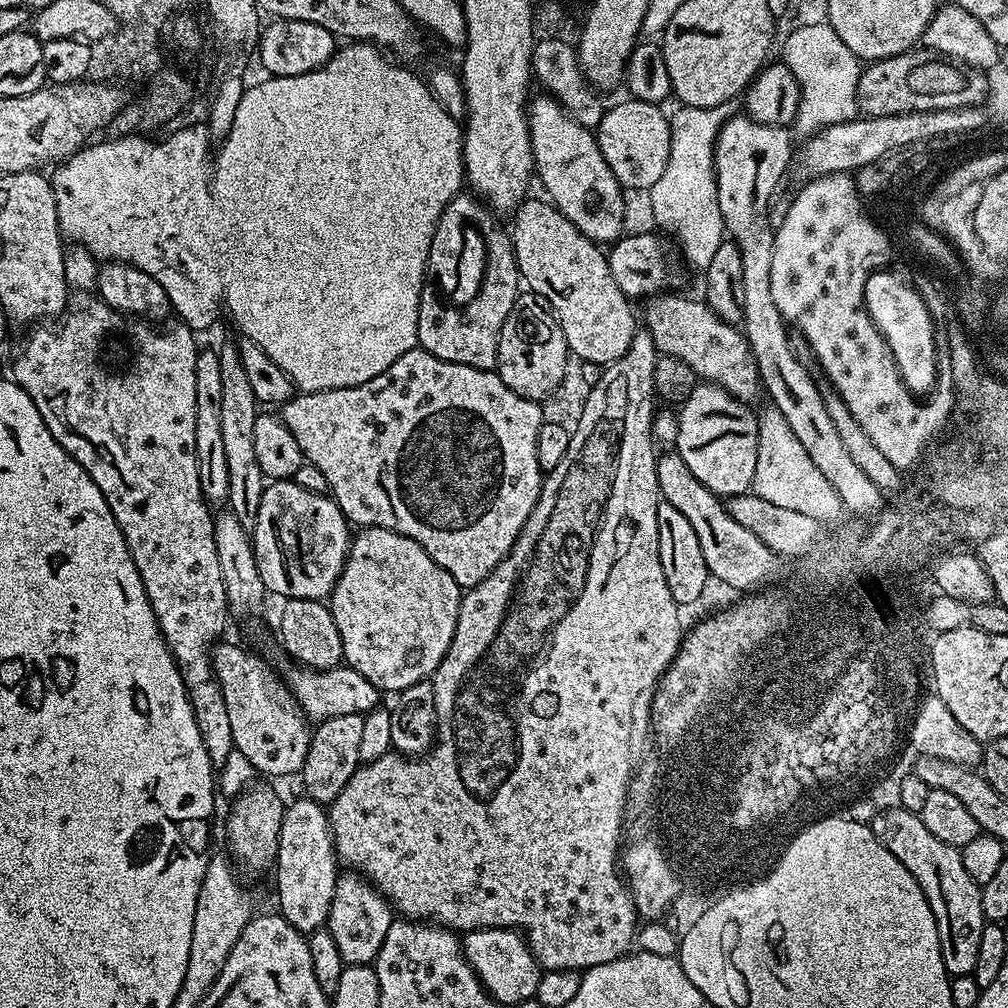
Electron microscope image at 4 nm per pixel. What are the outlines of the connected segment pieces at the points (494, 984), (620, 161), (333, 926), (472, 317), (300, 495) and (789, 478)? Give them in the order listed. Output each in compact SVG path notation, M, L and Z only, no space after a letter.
M480 928L477 932L465 932L462 936L462 955L475 973L480 987L502 1006L519 1006L524 1000L532 1000L542 975L539 962L532 957L528 942L521 933L511 928Z
M624 98L621 104L609 107L600 125L594 130L602 158L614 174L614 178L625 189L649 190L658 181L670 154L671 126L665 109L658 104Z
M341 879L336 886L336 893L328 911L326 929L338 948L338 954L345 965L371 965L380 953L382 942L386 938L388 928L394 923L394 914L388 902L363 879Z
M464 195L452 197L430 242L428 271L418 306L418 344L446 362L492 370L496 367L500 331L517 303L516 283L519 285L522 277L516 267L509 233L496 225L493 213L475 195Z
M295 479L274 480L265 487L256 511L256 522L250 532L252 550L260 571L260 583L265 589L277 592L280 598L310 598L320 600L320 567L332 539L345 523L331 495L319 496L296 484Z
M773 406L767 408L758 416L760 441L756 451L756 468L752 472L751 495L786 508L803 509L808 506L806 504L824 504L825 518L839 521L842 505L834 485L826 480L825 474L811 461L782 413Z

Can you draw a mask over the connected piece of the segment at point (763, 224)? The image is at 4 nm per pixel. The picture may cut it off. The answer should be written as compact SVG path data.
M739 114L733 120L723 121L723 128L716 139L715 170L719 184L722 224L725 229L736 228L748 244L748 236L760 236L760 232L774 232L773 225L756 208L764 208L772 196L772 184L788 166L792 142L788 132L776 124L759 124Z

